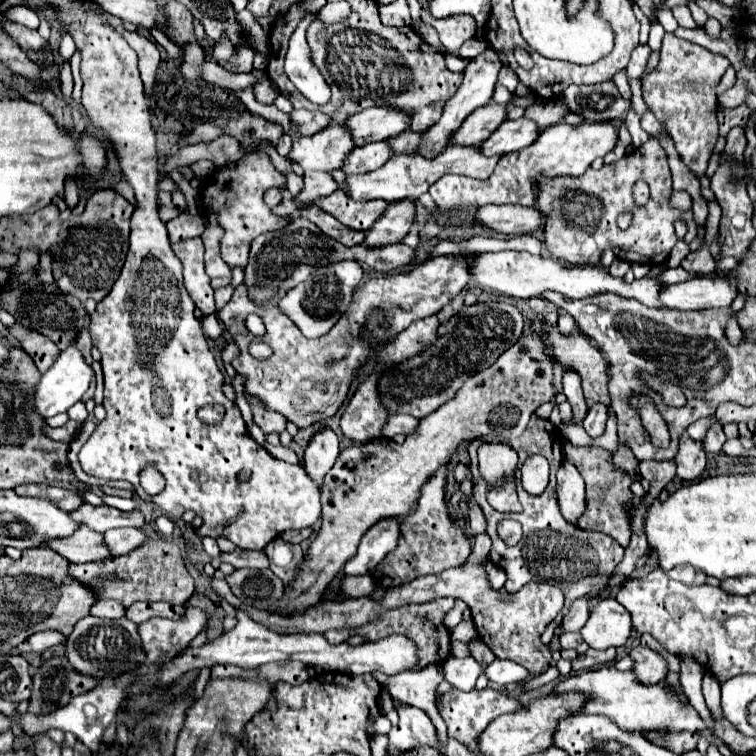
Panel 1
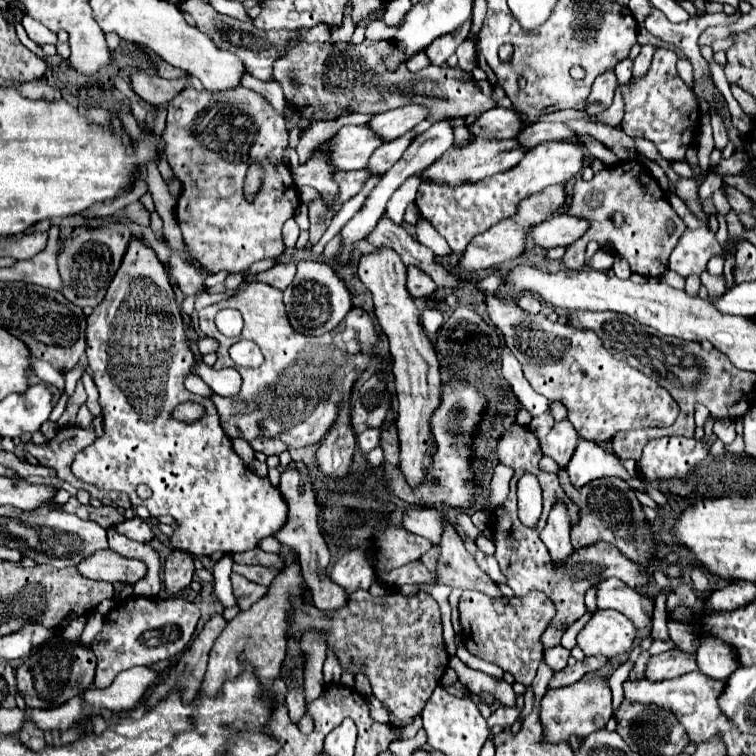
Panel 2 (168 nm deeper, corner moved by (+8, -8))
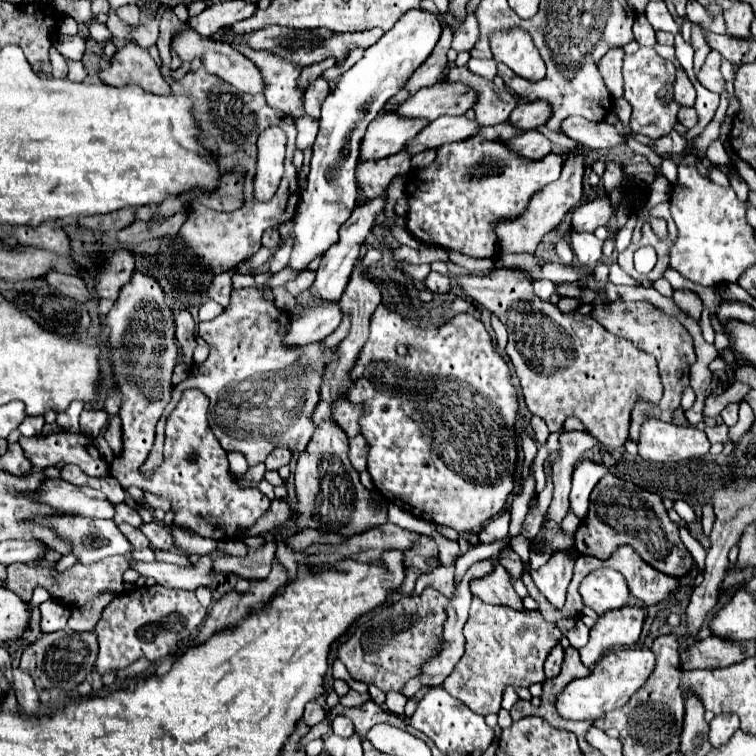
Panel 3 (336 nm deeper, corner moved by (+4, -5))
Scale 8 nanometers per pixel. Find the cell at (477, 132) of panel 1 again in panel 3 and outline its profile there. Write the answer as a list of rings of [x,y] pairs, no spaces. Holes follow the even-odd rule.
[[[522,101],[510,115],[510,123],[524,131],[542,127],[546,119],[550,119],[550,105],[542,101]]]

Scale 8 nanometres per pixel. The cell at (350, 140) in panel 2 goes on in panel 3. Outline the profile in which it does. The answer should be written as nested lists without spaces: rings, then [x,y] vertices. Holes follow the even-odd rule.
[[[380,113],[368,127],[362,149],[360,161],[368,159],[382,159],[394,153],[400,153],[422,127],[428,125],[428,119],[406,119],[396,113]]]

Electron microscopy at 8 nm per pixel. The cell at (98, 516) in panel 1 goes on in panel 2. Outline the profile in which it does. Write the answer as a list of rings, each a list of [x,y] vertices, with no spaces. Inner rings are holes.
[[[138,516],[116,524],[114,530],[116,530],[118,534],[124,534],[124,536],[136,540],[136,542],[148,542],[148,540],[152,540],[152,536],[154,536],[152,530],[150,530],[150,524],[144,522],[142,518],[138,518]]]

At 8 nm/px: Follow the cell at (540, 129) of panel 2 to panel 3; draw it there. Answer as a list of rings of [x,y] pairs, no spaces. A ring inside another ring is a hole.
[[[570,117],[562,123],[562,133],[590,149],[612,149],[626,143],[624,135],[606,121],[592,123],[582,117]]]

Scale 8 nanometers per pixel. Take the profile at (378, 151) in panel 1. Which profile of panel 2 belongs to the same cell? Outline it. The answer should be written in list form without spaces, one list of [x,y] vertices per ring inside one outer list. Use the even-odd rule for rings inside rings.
[[[404,134],[392,142],[382,144],[372,156],[370,162],[366,164],[366,170],[370,170],[370,174],[384,174],[386,170],[390,170],[390,166],[404,154],[404,150],[408,148],[408,144],[412,142],[412,134]]]

